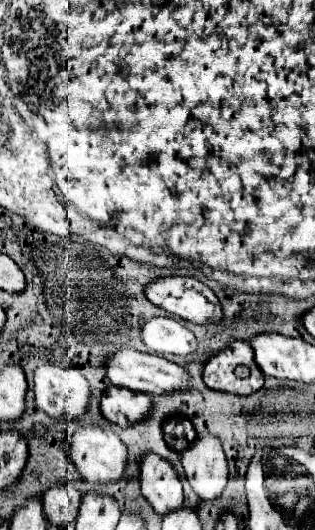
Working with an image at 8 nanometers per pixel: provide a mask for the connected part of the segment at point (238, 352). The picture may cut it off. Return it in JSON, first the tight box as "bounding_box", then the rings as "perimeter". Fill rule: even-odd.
{"bounding_box":[203,340,263,394],"perimeter":[[[233,340],[225,346],[225,350],[219,350],[213,354],[205,366],[203,366],[203,382],[213,390],[233,392],[233,394],[251,394],[257,392],[263,386],[263,374],[253,366],[253,348],[245,340]],[[237,366],[249,366],[251,374],[249,378],[237,378],[235,368]]]}

